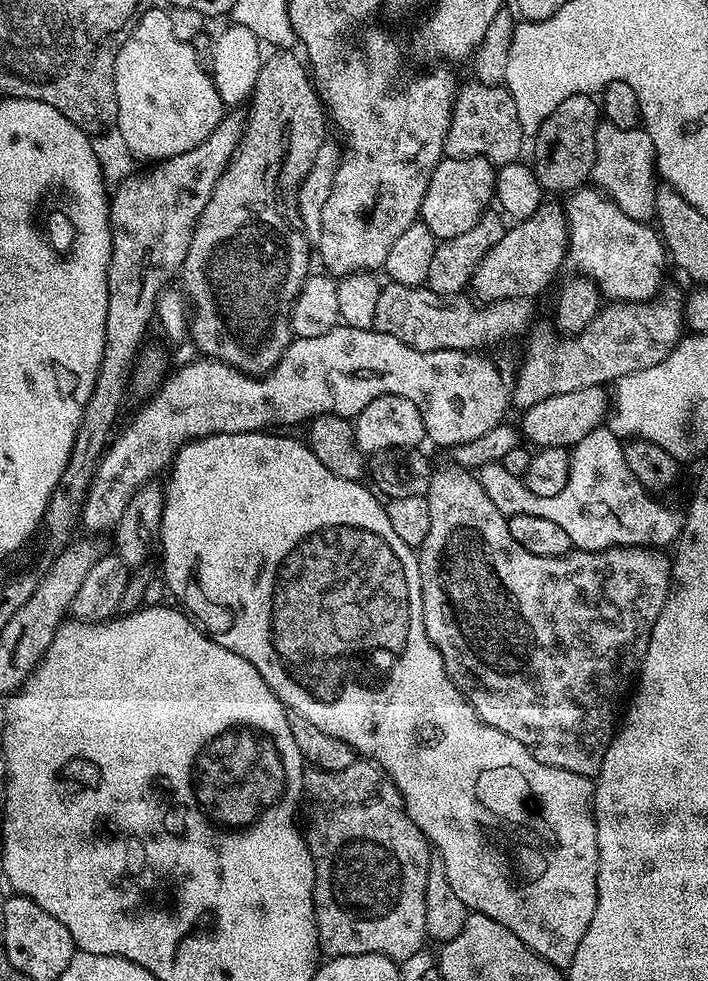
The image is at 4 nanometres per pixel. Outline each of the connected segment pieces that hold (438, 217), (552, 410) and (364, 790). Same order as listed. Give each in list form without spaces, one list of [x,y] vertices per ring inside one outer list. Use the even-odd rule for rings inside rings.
[[[485,156],[466,158],[445,158],[434,170],[422,198],[419,219],[436,236],[437,241],[458,238],[470,230],[483,212],[489,211],[496,194],[497,165],[491,164]]]
[[[586,386],[582,390],[570,390],[570,394],[554,394],[554,398],[542,398],[534,406],[523,409],[524,416],[518,423],[523,439],[529,445],[541,448],[575,449],[589,439],[596,427],[605,423],[610,411],[610,392],[604,386]]]
[[[358,758],[346,770],[334,770],[333,772],[322,772],[319,770],[308,770],[304,774],[304,791],[302,793],[302,804],[308,807],[308,817],[302,820],[303,838],[307,844],[312,861],[314,862],[314,890],[312,901],[314,902],[314,914],[316,915],[316,936],[320,939],[320,952],[325,957],[353,956],[354,954],[382,954],[394,961],[402,961],[410,958],[418,949],[426,944],[426,874],[430,866],[430,858],[434,854],[428,839],[414,826],[414,822],[408,817],[408,811],[404,809],[402,794],[394,786],[394,782],[385,774],[379,766],[370,760]]]

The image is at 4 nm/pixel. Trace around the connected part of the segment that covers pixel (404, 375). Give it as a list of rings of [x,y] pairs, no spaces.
[[[337,326],[326,330],[326,334],[318,334],[318,338],[296,338],[289,344],[288,349],[282,354],[282,358],[271,372],[264,373],[263,376],[247,376],[245,372],[239,372],[234,366],[230,366],[221,360],[213,360],[211,358],[196,358],[200,360],[192,360],[189,364],[184,364],[176,373],[169,375],[164,383],[143,401],[144,404],[132,416],[132,421],[125,426],[124,429],[117,431],[113,435],[109,445],[104,450],[104,456],[96,464],[96,473],[92,479],[92,485],[88,487],[88,496],[84,500],[84,510],[82,513],[83,527],[88,527],[92,534],[104,534],[107,530],[115,529],[119,519],[122,518],[122,512],[126,510],[127,504],[130,502],[134,493],[143,484],[149,481],[160,467],[167,465],[172,457],[180,451],[180,448],[190,440],[200,440],[203,436],[213,436],[214,434],[242,434],[243,432],[258,432],[261,430],[276,430],[279,424],[300,424],[312,420],[315,416],[322,414],[338,415],[347,418],[355,418],[356,415],[374,398],[379,396],[397,396],[398,398],[406,398],[410,402],[414,402],[414,406],[418,406],[418,414],[422,414],[422,422],[424,423],[424,434],[429,441],[433,440],[436,444],[445,444],[448,450],[456,447],[457,444],[465,444],[466,442],[474,442],[474,438],[482,438],[482,434],[486,434],[486,430],[494,430],[494,426],[498,426],[505,419],[504,416],[510,409],[512,404],[512,393],[510,391],[510,380],[504,377],[504,372],[491,360],[490,357],[484,356],[488,354],[477,354],[476,352],[463,352],[462,350],[418,350],[406,346],[406,342],[402,342],[398,338],[394,338],[385,332],[377,332],[372,328],[354,329],[345,326]]]

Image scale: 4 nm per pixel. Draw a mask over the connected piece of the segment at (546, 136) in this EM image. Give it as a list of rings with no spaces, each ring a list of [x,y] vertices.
[[[591,95],[571,96],[542,122],[536,131],[532,148],[531,167],[545,193],[571,193],[589,183],[596,161],[596,128],[602,123],[602,109]]]

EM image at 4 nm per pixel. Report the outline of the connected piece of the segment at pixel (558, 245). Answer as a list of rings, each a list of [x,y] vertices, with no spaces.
[[[545,202],[530,218],[507,227],[497,245],[487,251],[472,276],[471,295],[480,302],[533,298],[565,265],[567,252],[568,223],[563,217],[563,207]]]

